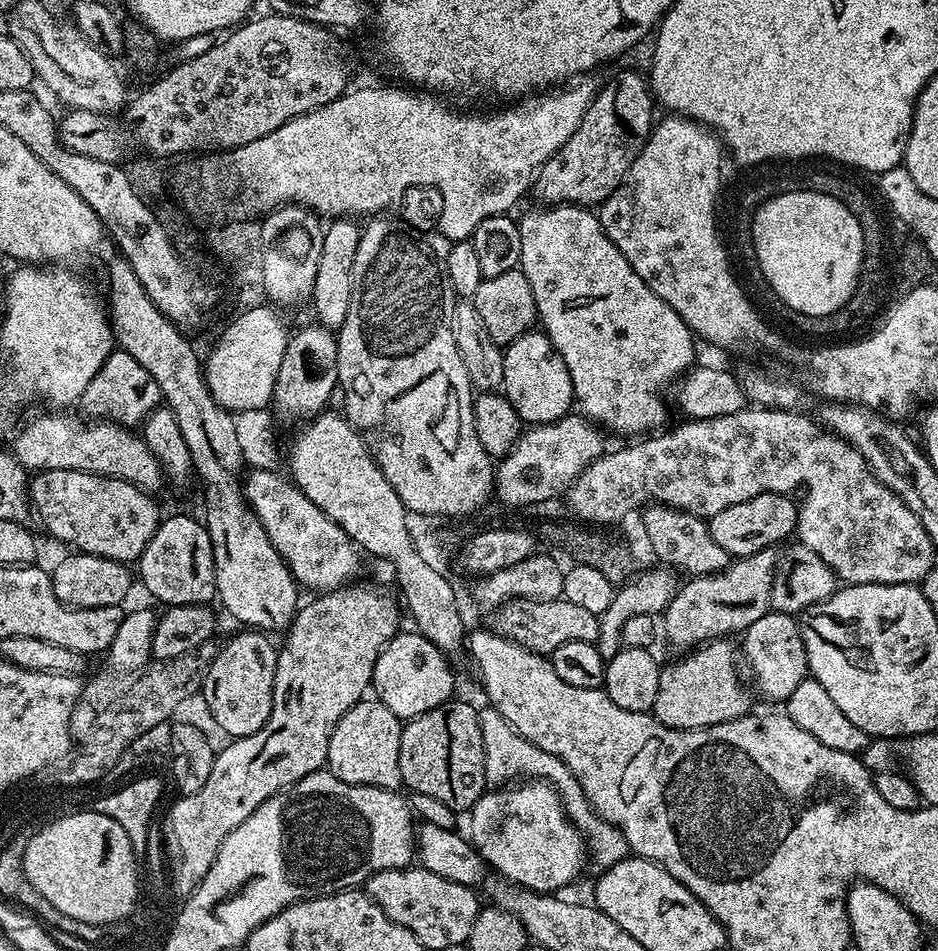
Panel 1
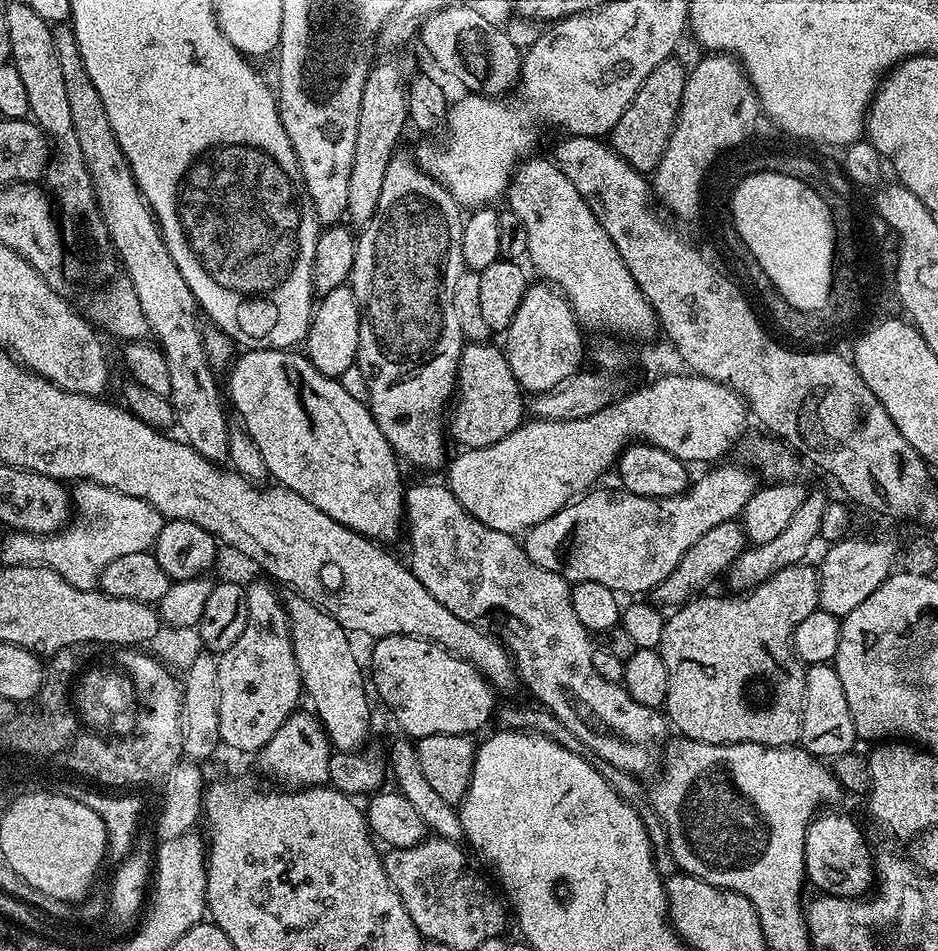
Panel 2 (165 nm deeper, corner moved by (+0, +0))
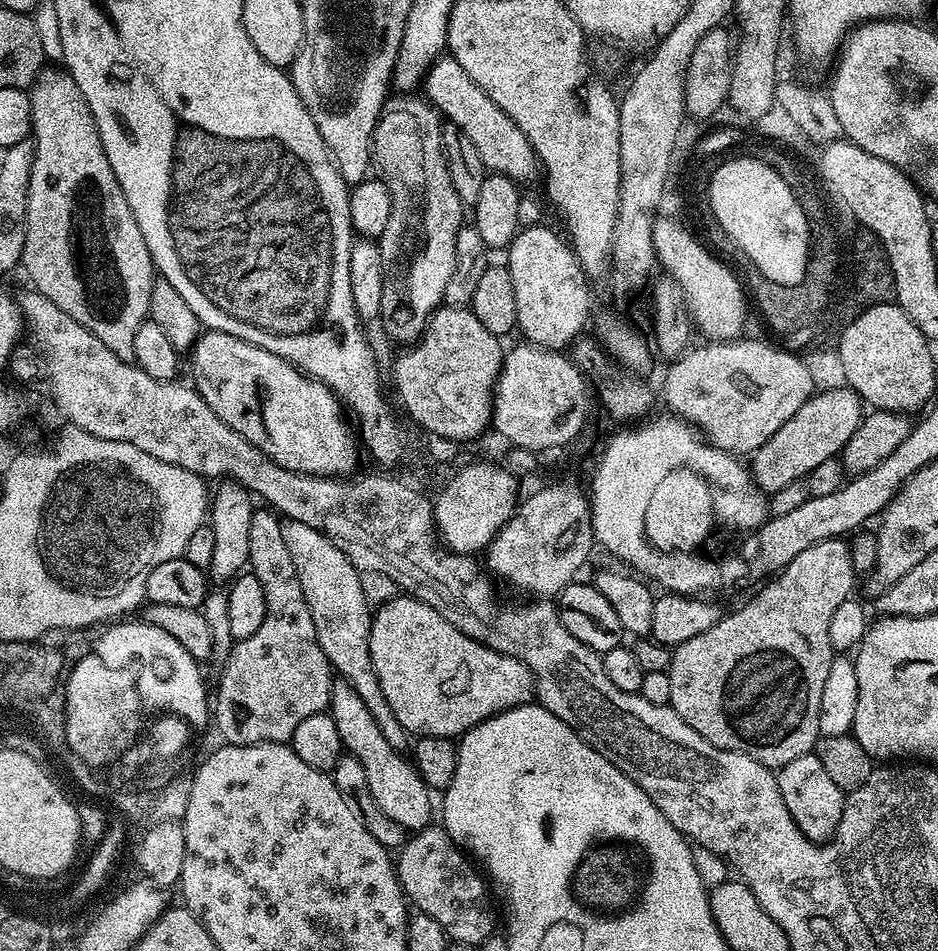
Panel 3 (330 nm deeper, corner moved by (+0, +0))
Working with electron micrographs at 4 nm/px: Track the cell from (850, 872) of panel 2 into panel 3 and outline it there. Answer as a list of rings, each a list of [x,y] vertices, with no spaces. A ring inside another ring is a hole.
[[[815,754],[786,762],[786,766],[776,772],[776,781],[782,794],[782,802],[786,802],[786,810],[790,810],[790,818],[794,818],[798,830],[802,830],[808,840],[830,840],[842,818],[846,794],[841,788],[834,786],[833,780],[826,775],[826,769],[822,767],[822,762],[818,762]]]

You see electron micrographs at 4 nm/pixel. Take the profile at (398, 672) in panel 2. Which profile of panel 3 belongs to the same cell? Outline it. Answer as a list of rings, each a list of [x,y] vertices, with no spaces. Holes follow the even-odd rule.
[[[396,594],[393,600],[388,600],[380,609],[378,607],[375,609],[370,626],[370,662],[374,666],[374,674],[378,674],[378,686],[382,686],[382,694],[386,694],[386,702],[390,702],[390,710],[394,710],[394,718],[398,718],[398,722],[402,722],[402,726],[409,734],[415,734],[417,737],[459,738],[486,718],[497,716],[499,712],[505,712],[523,704],[531,704],[536,700],[536,679],[526,666],[526,662],[522,662],[510,654],[495,652],[492,648],[478,643],[474,638],[462,634],[462,630],[458,630],[458,626],[446,622],[446,618],[442,618],[442,614],[438,614],[438,610],[434,610],[434,606],[426,606],[426,602],[415,600],[407,594]]]

